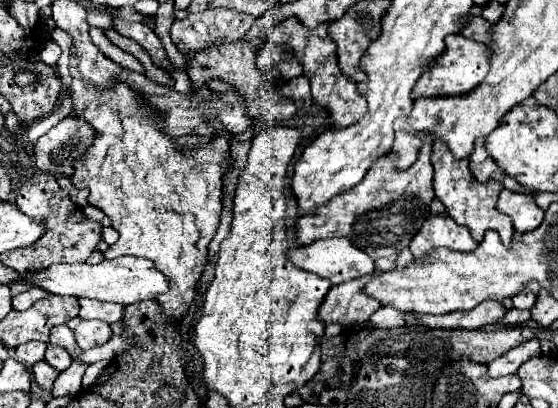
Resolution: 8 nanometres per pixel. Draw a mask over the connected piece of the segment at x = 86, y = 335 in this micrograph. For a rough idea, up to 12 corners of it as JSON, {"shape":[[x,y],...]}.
{"shape":[[82,320],[74,330],[80,350],[112,338],[108,322]]}

